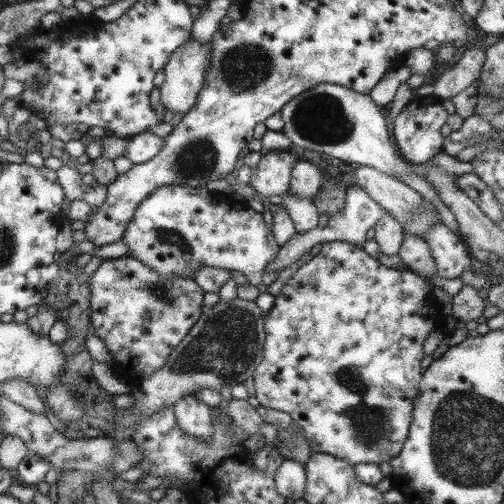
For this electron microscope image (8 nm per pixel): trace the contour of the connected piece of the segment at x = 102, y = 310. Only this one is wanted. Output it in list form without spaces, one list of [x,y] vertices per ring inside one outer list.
[[[134,258],[103,259],[88,278],[90,288],[90,319],[94,335],[113,356],[112,369],[123,376],[131,388],[166,361],[167,355],[181,342],[203,309],[204,290],[189,278],[161,278],[154,270]]]

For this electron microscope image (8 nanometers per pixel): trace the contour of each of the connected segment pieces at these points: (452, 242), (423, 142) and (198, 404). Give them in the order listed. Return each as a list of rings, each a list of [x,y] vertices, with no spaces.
[[[442,223],[431,225],[423,234],[435,263],[435,276],[439,281],[455,278],[471,268],[470,255],[463,241]]]
[[[415,95],[392,119],[392,136],[395,144],[397,144],[397,152],[401,158],[414,167],[427,163],[427,160],[431,160],[442,151],[442,137],[446,132],[445,124],[449,117],[442,106],[442,101],[433,95],[428,97]]]
[[[182,396],[173,406],[176,425],[185,434],[208,441],[212,431],[210,407],[203,404],[196,396]]]

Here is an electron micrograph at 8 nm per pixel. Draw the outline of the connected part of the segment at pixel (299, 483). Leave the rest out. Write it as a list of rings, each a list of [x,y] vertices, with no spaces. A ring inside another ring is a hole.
[[[283,459],[274,474],[275,490],[285,499],[300,500],[305,486],[305,471],[300,462]]]

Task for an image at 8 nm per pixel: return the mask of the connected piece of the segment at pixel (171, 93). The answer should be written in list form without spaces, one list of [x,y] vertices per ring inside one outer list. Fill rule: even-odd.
[[[187,40],[183,42],[179,48],[169,56],[163,66],[162,72],[165,75],[163,83],[159,86],[160,102],[165,110],[185,114],[189,108],[192,108],[197,100],[197,95],[203,87],[203,79],[205,71],[209,69],[209,59],[211,59],[211,46],[207,44],[199,44],[195,40]]]

